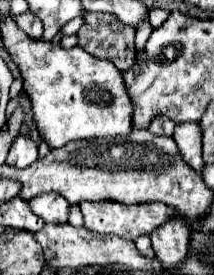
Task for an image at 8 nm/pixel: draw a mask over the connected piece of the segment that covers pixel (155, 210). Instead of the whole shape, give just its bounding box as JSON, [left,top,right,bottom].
[79,201,179,241]

